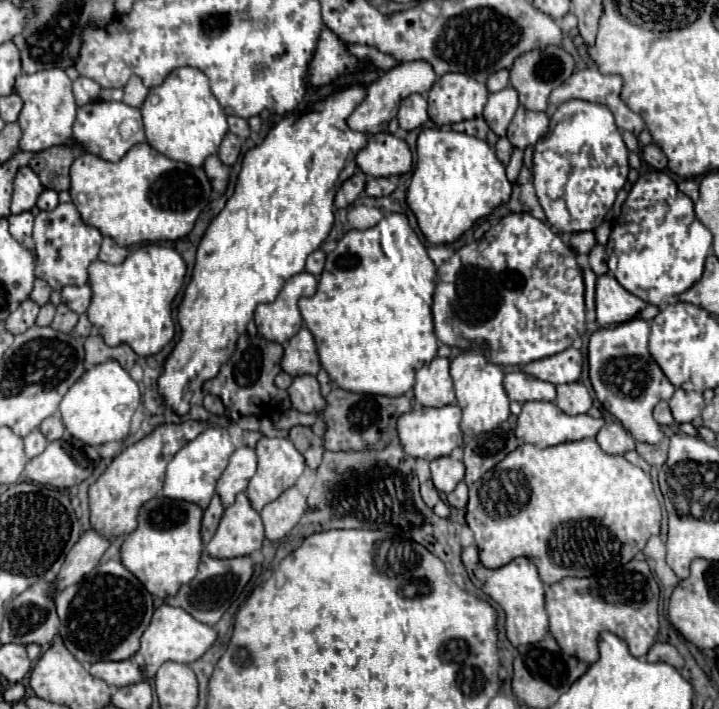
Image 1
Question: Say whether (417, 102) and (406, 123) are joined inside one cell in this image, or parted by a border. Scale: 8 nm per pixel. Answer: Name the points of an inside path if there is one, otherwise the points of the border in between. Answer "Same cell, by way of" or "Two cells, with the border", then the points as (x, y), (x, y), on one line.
Same cell, by way of (415, 115), (403, 118)

